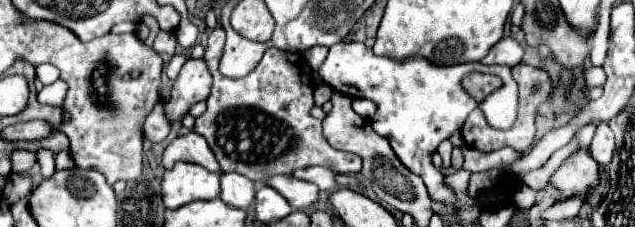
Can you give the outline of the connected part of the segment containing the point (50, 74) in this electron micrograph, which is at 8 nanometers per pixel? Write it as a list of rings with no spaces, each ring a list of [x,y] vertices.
[[[44,63],[36,68],[36,77],[44,86],[46,86],[58,80],[60,77],[60,73],[55,66],[52,66],[48,63]]]

